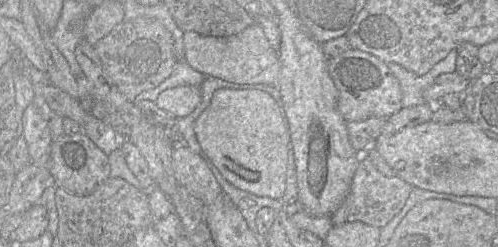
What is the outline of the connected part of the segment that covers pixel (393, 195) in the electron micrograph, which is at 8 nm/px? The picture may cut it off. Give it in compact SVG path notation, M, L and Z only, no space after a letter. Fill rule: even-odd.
M361 156L350 191L344 201L330 214L333 227L360 221L382 228L404 207L413 186L398 176L386 177L364 156Z

